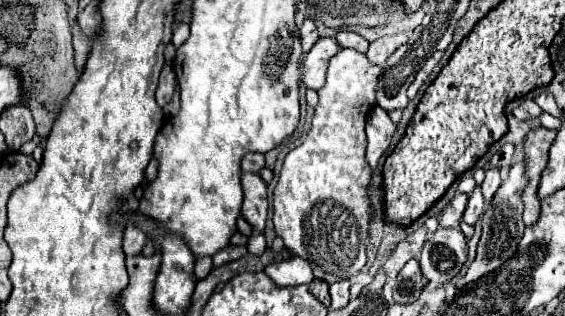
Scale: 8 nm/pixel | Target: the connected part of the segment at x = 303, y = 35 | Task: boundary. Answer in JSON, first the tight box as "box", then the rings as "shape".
{"box":[299,19,319,55],"shape":[[[307,19],[307,21],[303,23],[303,27],[299,29],[299,39],[301,39],[303,55],[307,55],[307,53],[309,53],[309,49],[311,49],[311,47],[315,45],[315,41],[319,39],[317,29],[315,29],[315,25],[313,25],[313,21],[311,21],[311,19]]]}

